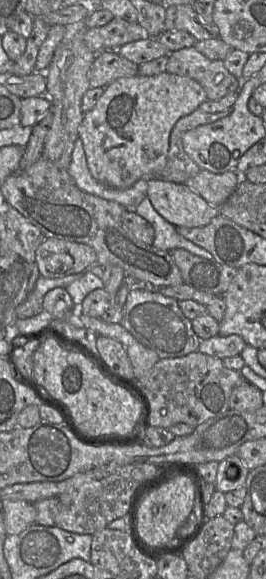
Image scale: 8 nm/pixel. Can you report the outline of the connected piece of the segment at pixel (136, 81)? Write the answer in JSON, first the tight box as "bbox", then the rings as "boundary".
{"bbox":[79,72,207,189],"boundary":[[[168,72],[155,76],[128,76],[110,83],[95,107],[84,113],[79,126],[79,137],[87,159],[91,175],[100,183],[126,189],[140,179],[158,177],[165,168],[169,151],[170,133],[176,122],[195,111],[205,102],[207,95],[203,87],[195,80]]]}

